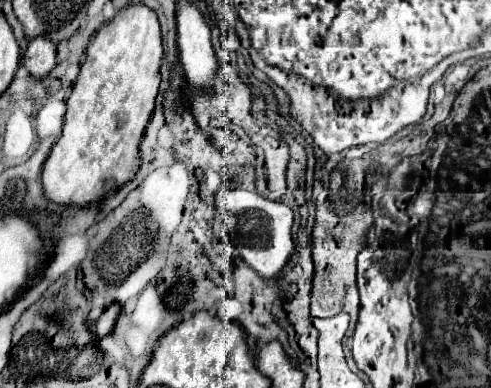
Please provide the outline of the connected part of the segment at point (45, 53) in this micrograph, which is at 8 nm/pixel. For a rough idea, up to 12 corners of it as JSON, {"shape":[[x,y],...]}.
{"shape":[[46,37],[28,43],[22,65],[32,77],[56,67],[56,45]]}

